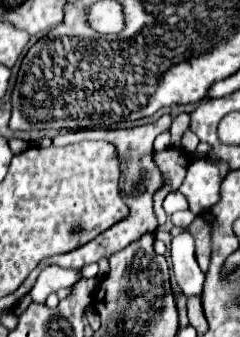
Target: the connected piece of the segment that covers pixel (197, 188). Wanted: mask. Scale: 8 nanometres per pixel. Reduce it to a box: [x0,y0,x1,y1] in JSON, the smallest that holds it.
[180,160,222,214]

